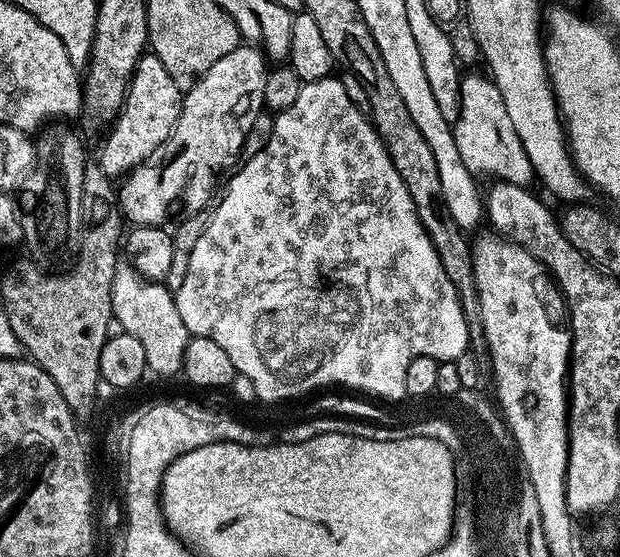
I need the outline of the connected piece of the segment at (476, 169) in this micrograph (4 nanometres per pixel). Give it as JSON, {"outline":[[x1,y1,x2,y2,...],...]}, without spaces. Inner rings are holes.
{"outline":[[472,74,460,80,460,113,452,126,454,142,466,168,481,179,492,177,492,180,528,184,533,181,530,156,526,156,526,148,522,148,522,140,518,140,518,132,514,132,514,124,510,120,510,112,506,112,506,104,502,100,502,92,491,77]]}

